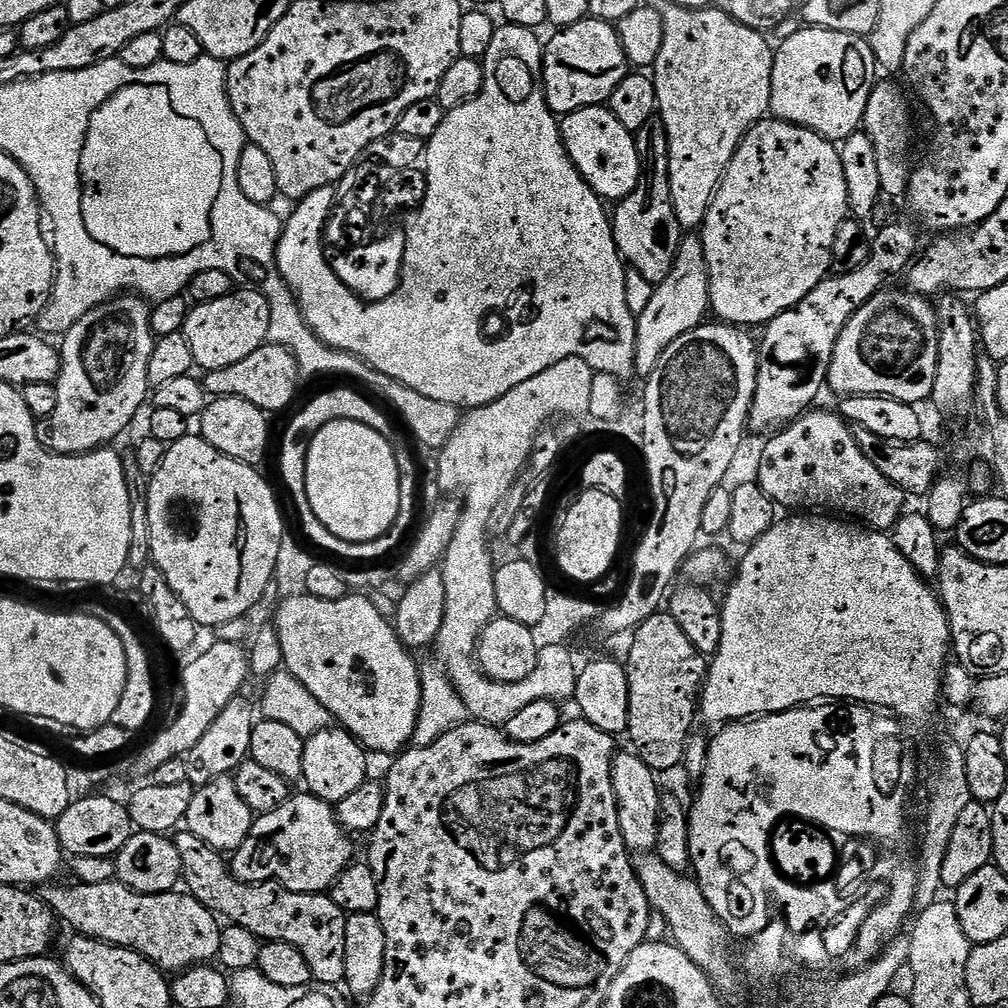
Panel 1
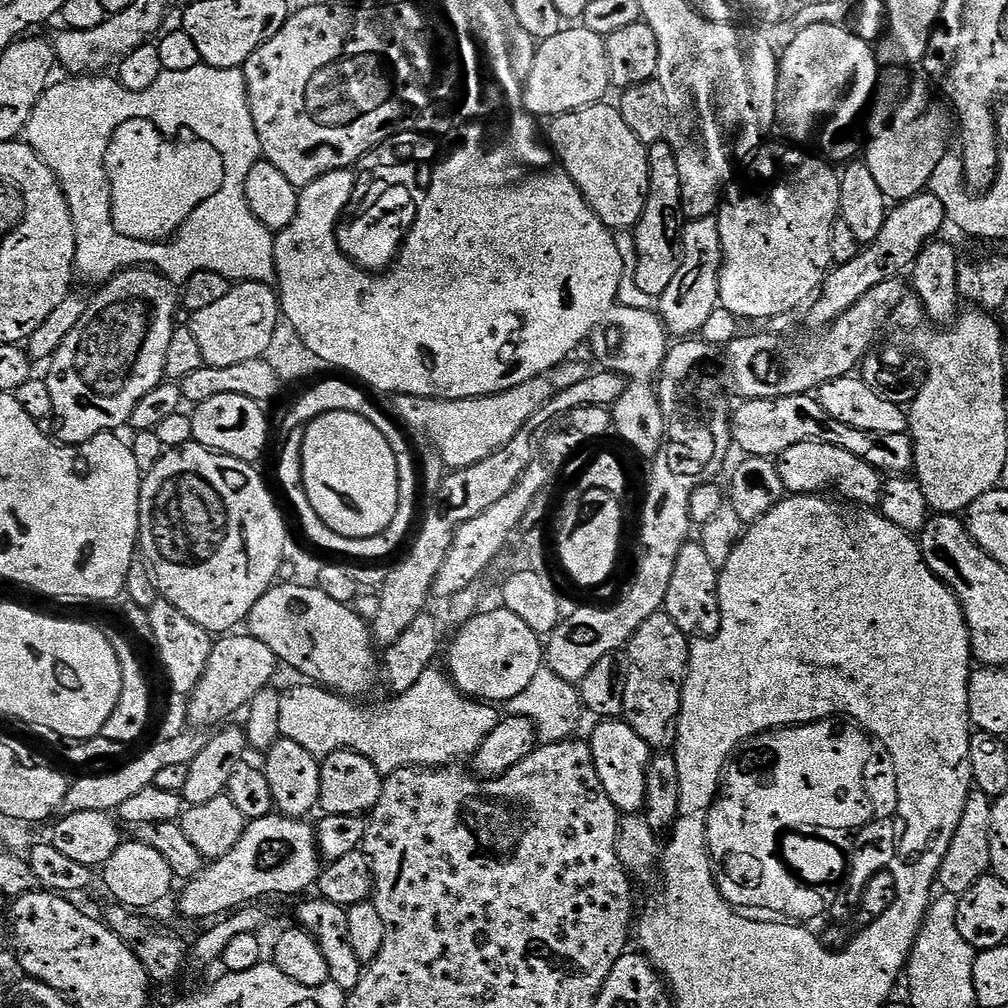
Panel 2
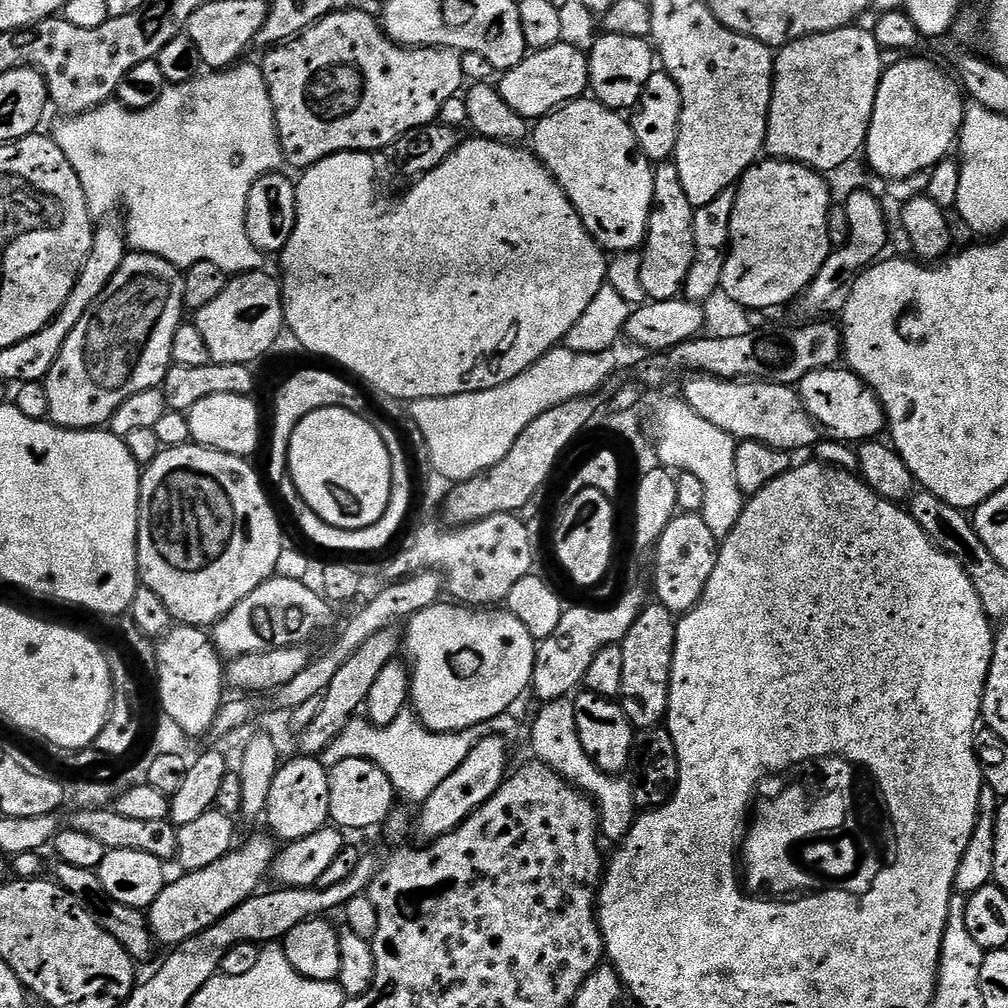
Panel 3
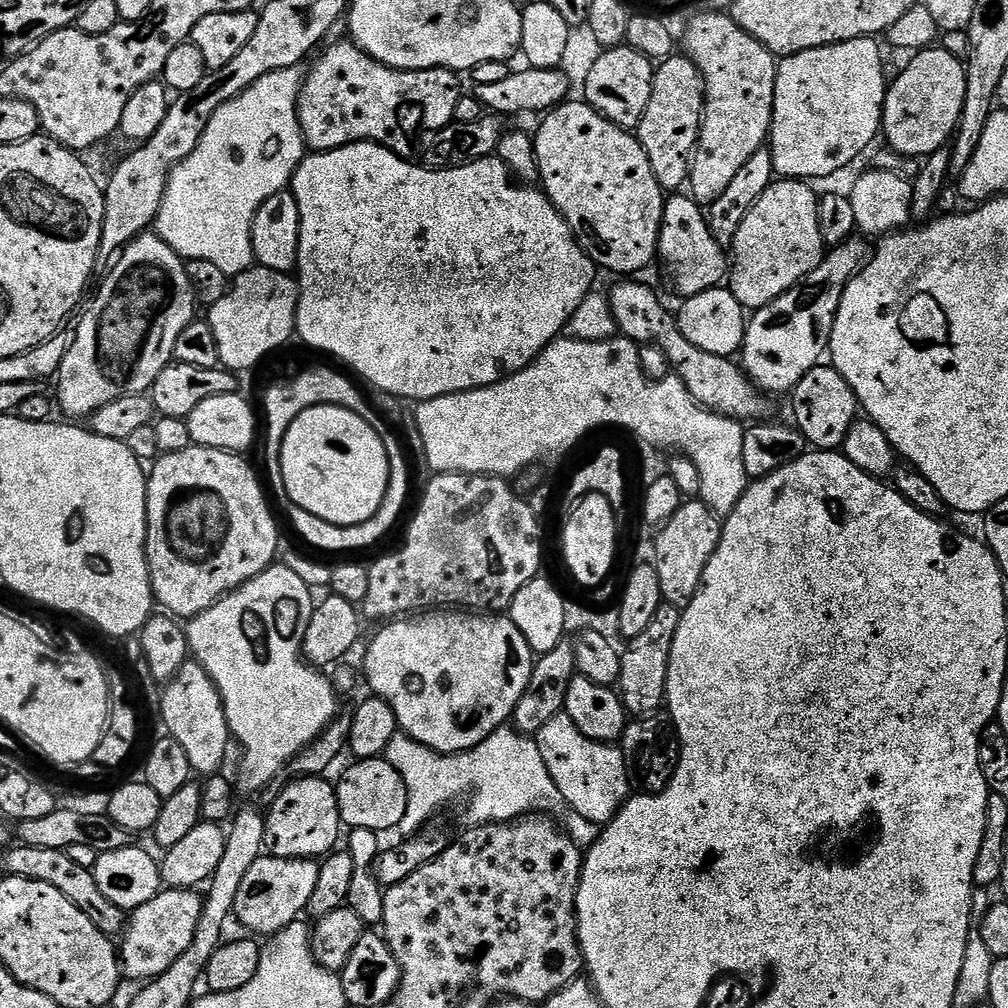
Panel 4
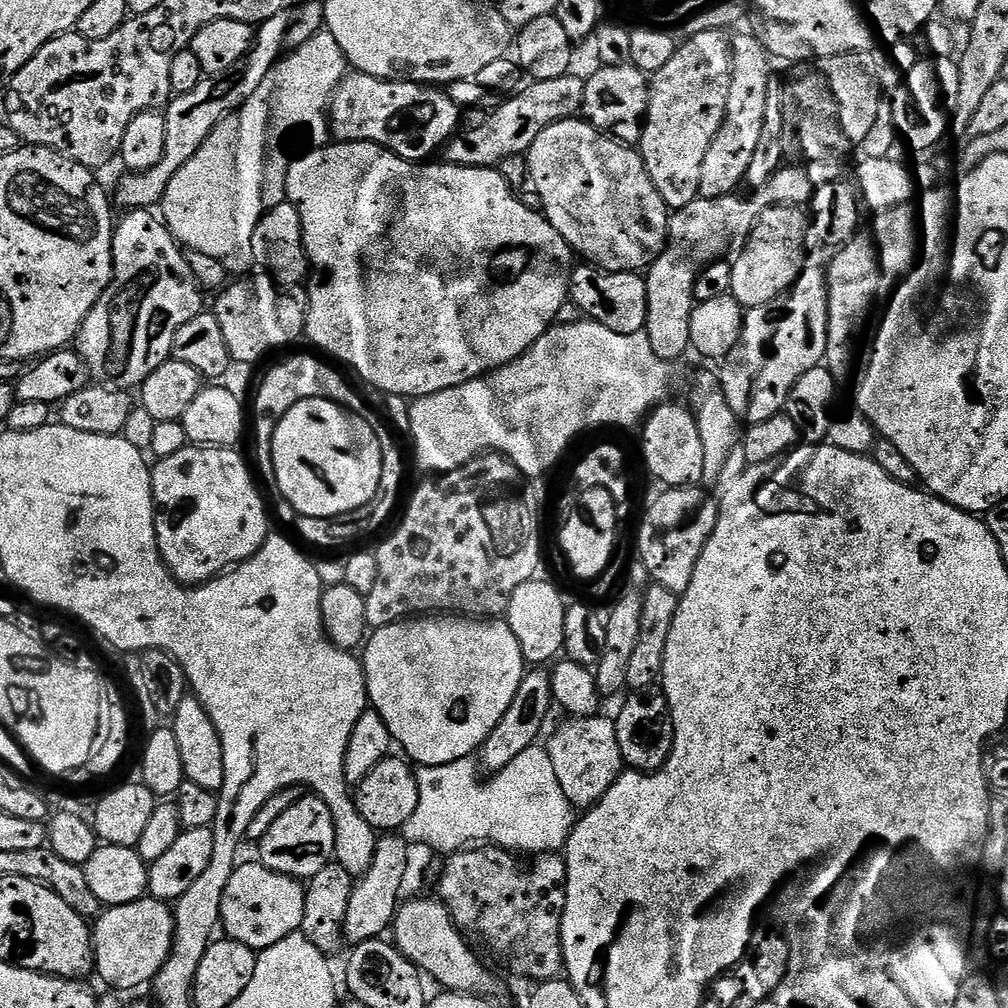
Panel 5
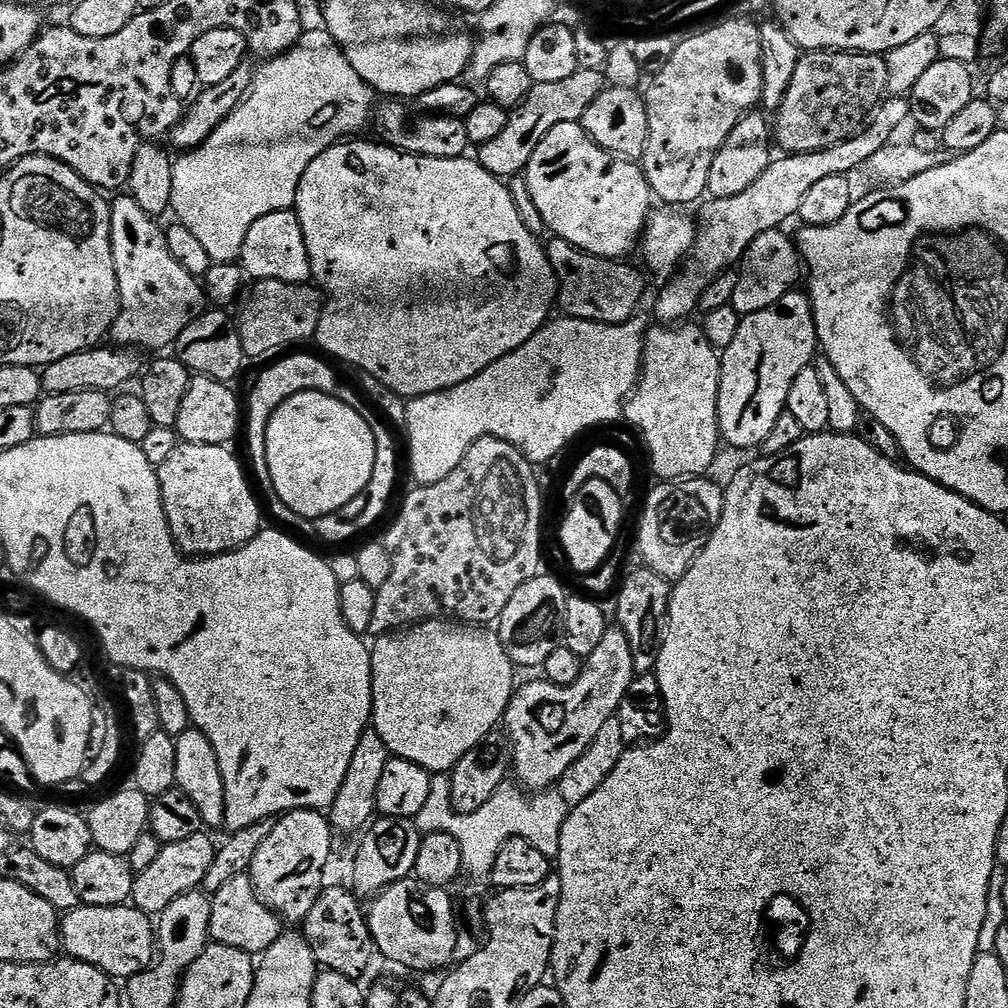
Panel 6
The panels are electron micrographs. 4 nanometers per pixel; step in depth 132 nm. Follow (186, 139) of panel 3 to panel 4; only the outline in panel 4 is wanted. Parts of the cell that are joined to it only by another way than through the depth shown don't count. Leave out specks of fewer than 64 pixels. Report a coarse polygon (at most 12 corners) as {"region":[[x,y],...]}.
{"region":[[274,70],[208,120],[154,231],[230,278],[306,155],[305,73]]}

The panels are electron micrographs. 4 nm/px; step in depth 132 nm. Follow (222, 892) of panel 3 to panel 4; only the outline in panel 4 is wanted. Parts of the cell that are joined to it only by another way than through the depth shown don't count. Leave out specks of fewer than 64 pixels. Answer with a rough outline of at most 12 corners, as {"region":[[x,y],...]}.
{"region":[[164,888],[127,917],[123,975],[161,976],[194,942],[204,905]]}

